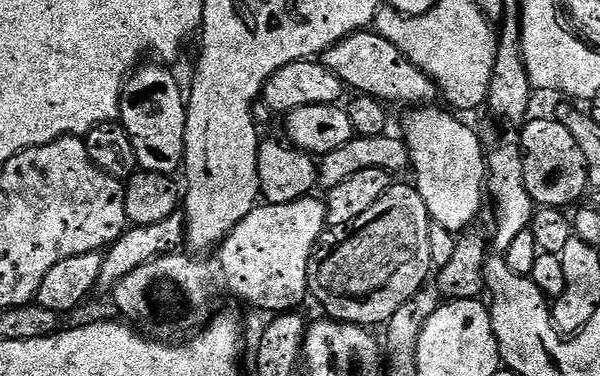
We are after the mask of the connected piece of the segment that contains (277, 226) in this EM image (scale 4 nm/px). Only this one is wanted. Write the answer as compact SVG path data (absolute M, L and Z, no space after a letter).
M307 196L286 204L257 204L250 216L243 218L219 247L207 256L193 256L191 253L184 254L185 252L164 254L150 260L150 264L142 264L142 268L134 268L134 272L119 282L114 291L116 306L120 309L119 317L155 341L180 344L209 321L212 300L218 294L233 294L238 301L245 302L248 306L257 306L260 310L295 311L304 294L306 298L309 293L308 266L314 261L312 249L315 248L320 233L326 230L328 221L327 205L314 197Z

